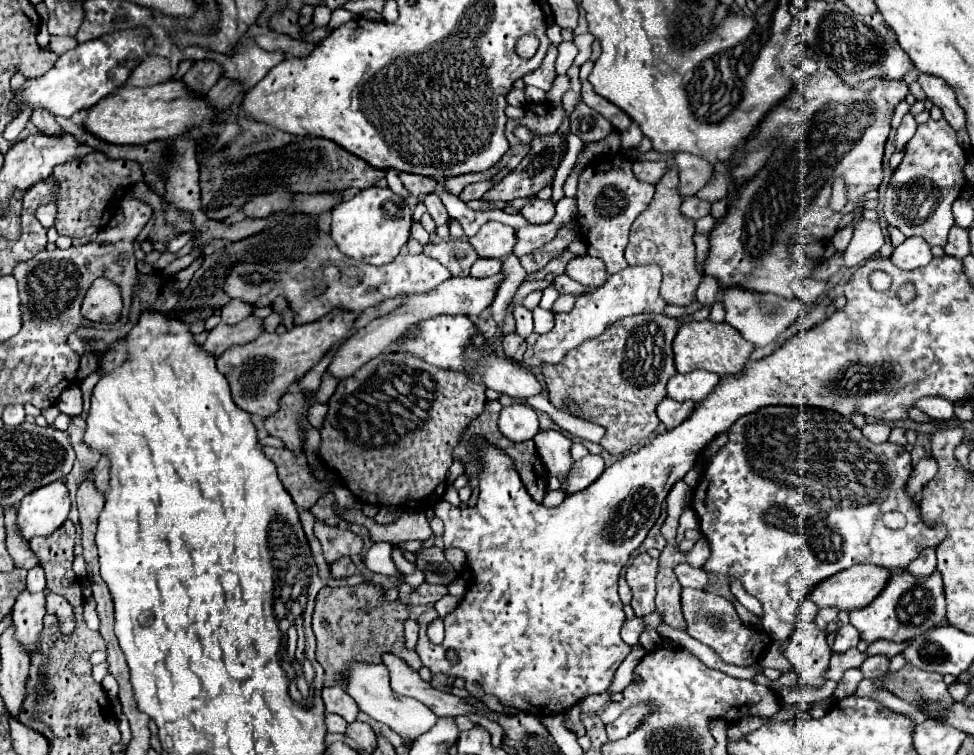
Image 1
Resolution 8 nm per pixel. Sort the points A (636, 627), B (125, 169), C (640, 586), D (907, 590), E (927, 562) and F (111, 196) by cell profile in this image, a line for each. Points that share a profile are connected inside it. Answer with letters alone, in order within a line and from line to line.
A
B F
C
D
E

